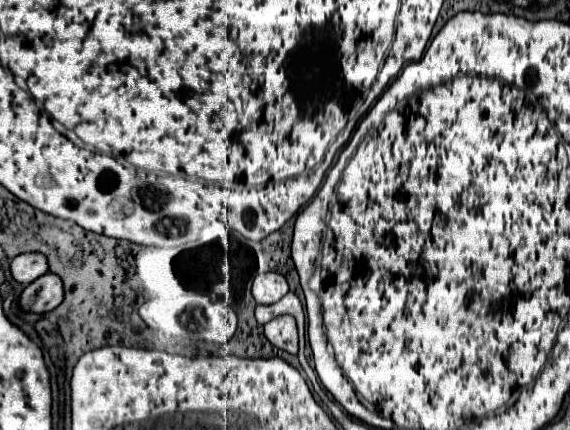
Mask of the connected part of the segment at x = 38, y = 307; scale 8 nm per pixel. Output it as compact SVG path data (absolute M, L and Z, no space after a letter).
M48 272L26 286L26 292L22 294L20 304L24 310L42 314L42 312L54 310L62 302L62 298L64 298L64 288L62 288L60 276Z

